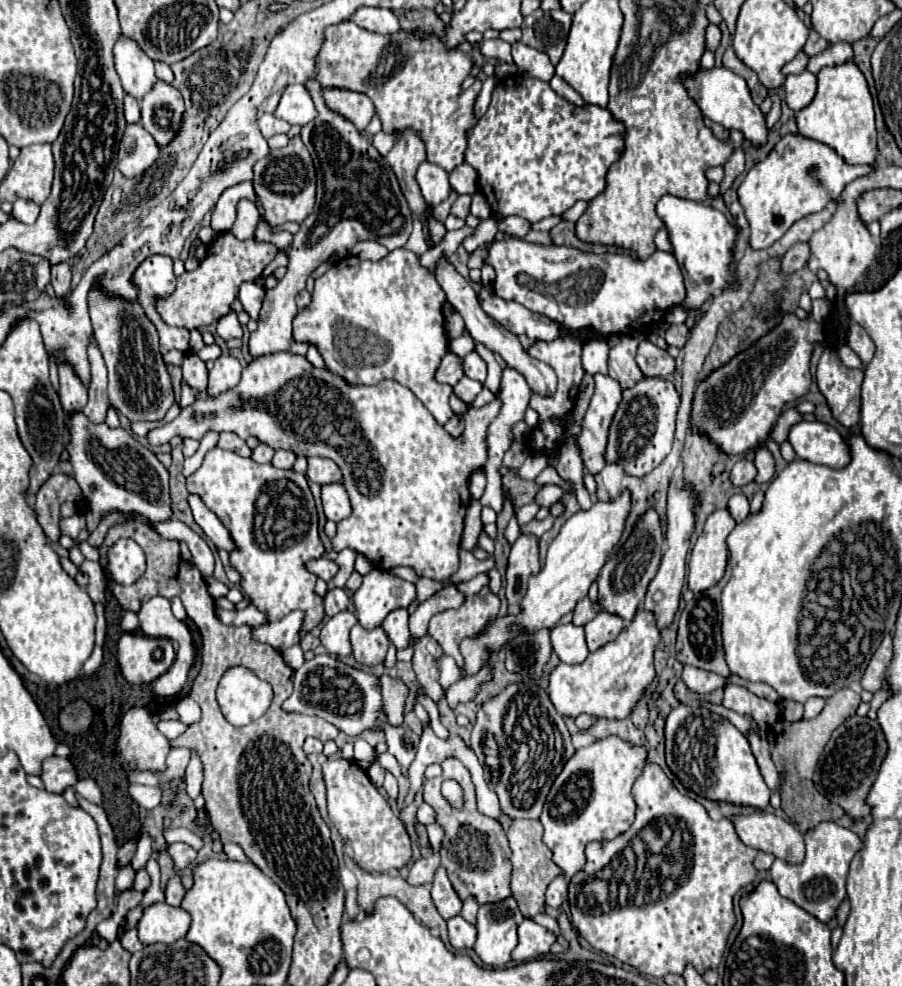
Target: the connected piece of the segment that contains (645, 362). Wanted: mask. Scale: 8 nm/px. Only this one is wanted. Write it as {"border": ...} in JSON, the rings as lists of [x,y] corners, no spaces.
{"border":[[[648,338],[638,344],[636,362],[646,376],[668,376],[674,372],[674,358],[670,358],[666,350],[658,348]]]}

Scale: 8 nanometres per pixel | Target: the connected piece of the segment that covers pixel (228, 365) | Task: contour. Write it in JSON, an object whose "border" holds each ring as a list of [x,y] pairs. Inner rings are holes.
{"border":[[[220,356],[214,362],[214,368],[210,370],[210,376],[208,376],[208,390],[206,390],[208,398],[216,398],[232,390],[240,380],[240,372],[242,372],[242,366],[236,358]]]}

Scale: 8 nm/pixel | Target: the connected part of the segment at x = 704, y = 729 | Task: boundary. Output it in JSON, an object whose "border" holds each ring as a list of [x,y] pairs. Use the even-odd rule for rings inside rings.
{"border":[[[678,706],[666,718],[666,764],[676,774],[686,790],[692,790],[698,796],[704,796],[714,802],[728,802],[734,806],[752,806],[764,810],[770,806],[770,788],[766,786],[758,764],[752,756],[746,736],[726,722],[722,716],[712,714],[700,706]]]}

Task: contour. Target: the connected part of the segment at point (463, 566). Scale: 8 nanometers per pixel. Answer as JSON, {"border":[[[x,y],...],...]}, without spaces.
{"border":[[[460,550],[460,570],[458,570],[454,576],[450,576],[450,580],[446,580],[444,586],[448,586],[448,584],[458,584],[458,582],[464,582],[464,580],[470,580],[470,578],[474,578],[476,574],[482,574],[482,572],[490,570],[492,566],[494,566],[494,560],[492,560],[492,558],[480,562],[480,560],[474,558],[472,552]]]}

